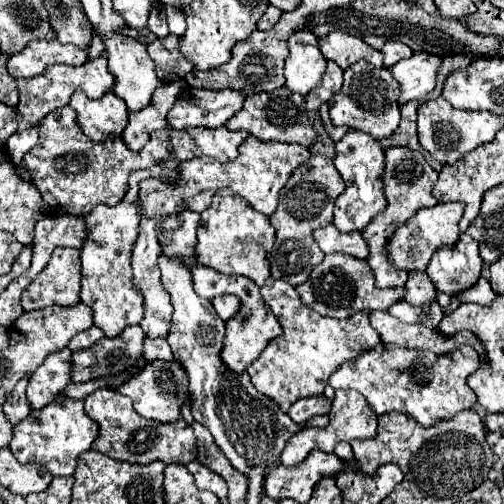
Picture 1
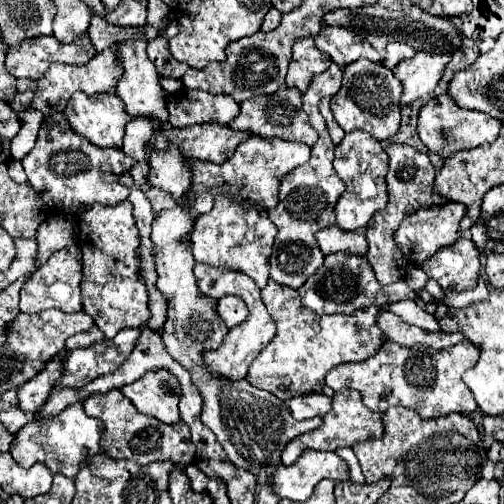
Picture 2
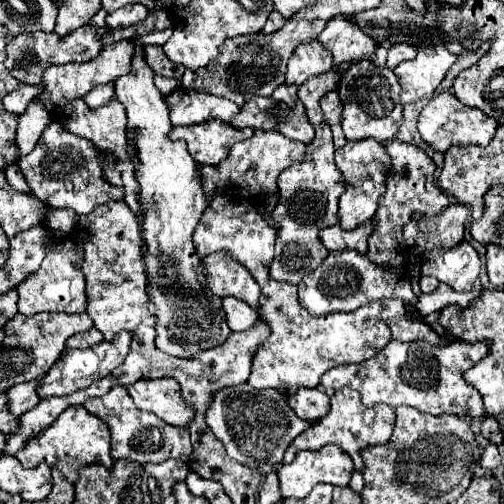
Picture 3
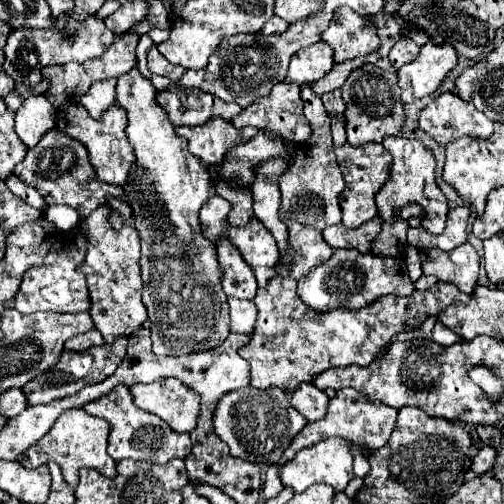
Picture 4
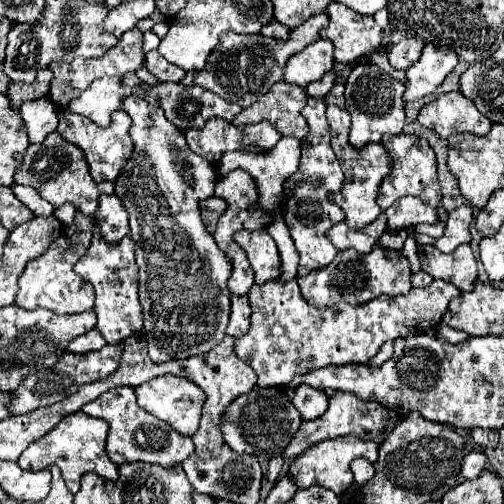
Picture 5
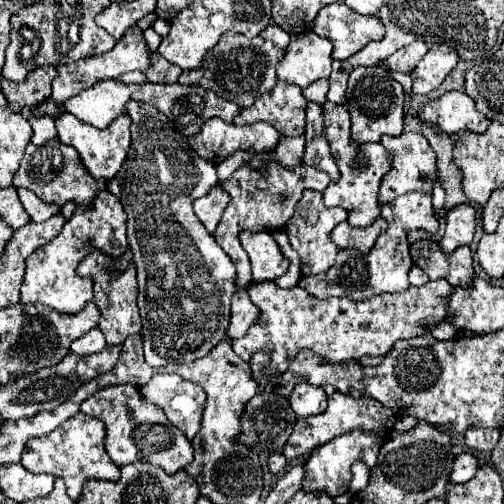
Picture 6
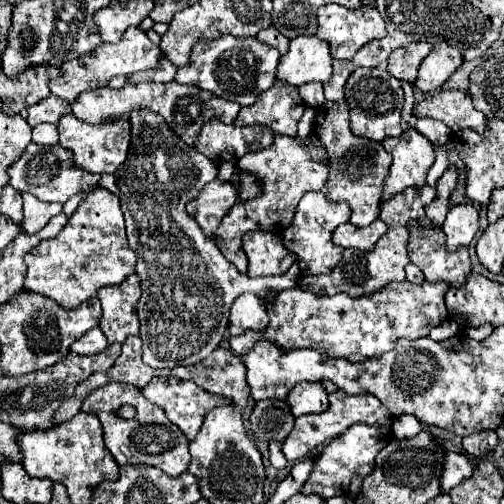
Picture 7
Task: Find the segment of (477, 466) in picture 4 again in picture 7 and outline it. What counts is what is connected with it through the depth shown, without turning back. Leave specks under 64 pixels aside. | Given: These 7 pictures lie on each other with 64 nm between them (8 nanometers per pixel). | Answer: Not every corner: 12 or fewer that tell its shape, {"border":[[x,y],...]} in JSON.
{"border":[[446,448],[440,488],[448,492],[472,474],[464,454]]}

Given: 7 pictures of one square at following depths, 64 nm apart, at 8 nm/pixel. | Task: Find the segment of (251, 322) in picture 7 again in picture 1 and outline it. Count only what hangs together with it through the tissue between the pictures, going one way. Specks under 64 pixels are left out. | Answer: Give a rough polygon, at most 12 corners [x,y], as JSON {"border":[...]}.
{"border":[[222,295],[212,300],[216,314],[228,322],[240,310],[240,299]]}

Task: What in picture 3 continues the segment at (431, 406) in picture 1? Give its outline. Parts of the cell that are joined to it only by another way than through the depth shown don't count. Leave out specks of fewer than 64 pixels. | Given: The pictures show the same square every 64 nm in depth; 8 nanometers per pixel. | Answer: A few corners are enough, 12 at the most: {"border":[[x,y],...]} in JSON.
{"border":[[390,340],[372,360],[328,370],[366,406],[486,418],[464,372],[488,340]]}

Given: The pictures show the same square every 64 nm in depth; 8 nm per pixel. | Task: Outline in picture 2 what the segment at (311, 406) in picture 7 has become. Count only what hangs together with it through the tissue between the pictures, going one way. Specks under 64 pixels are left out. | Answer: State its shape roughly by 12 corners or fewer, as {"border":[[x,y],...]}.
{"border":[[322,392],[296,396],[288,406],[296,420],[324,416],[332,400]]}

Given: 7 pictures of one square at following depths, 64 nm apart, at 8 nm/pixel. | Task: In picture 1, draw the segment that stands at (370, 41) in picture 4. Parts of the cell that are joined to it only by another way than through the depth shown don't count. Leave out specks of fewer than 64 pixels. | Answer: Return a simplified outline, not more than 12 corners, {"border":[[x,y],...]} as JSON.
{"border":[[348,32],[318,38],[342,70],[358,60],[382,66],[382,54]]}

